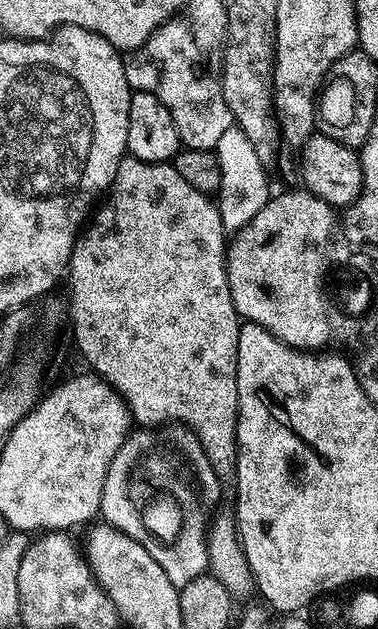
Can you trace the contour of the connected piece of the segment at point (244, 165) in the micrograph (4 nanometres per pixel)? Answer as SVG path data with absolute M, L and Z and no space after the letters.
M234 123L229 127L229 131L225 131L225 135L221 135L213 152L219 161L221 171L221 183L217 190L221 223L224 230L237 231L248 225L253 215L257 215L257 211L261 211L263 204L269 200L268 170L261 163L261 159L257 159L257 151L253 151L253 143L249 143L249 135L245 135L245 131L241 131Z

